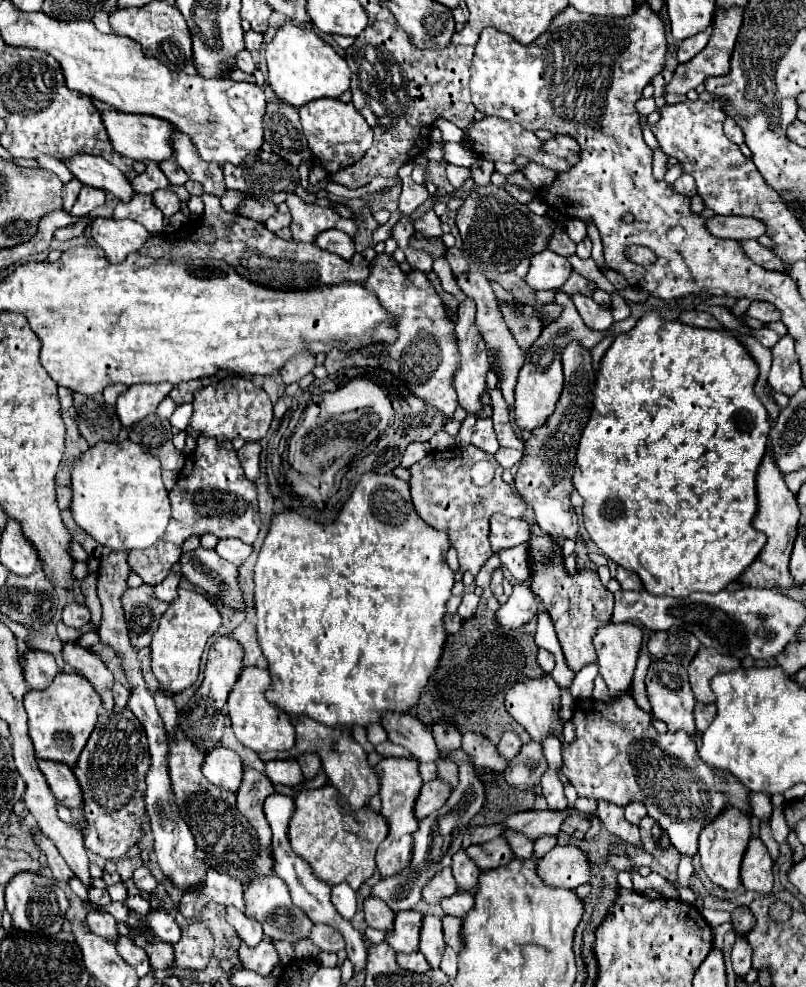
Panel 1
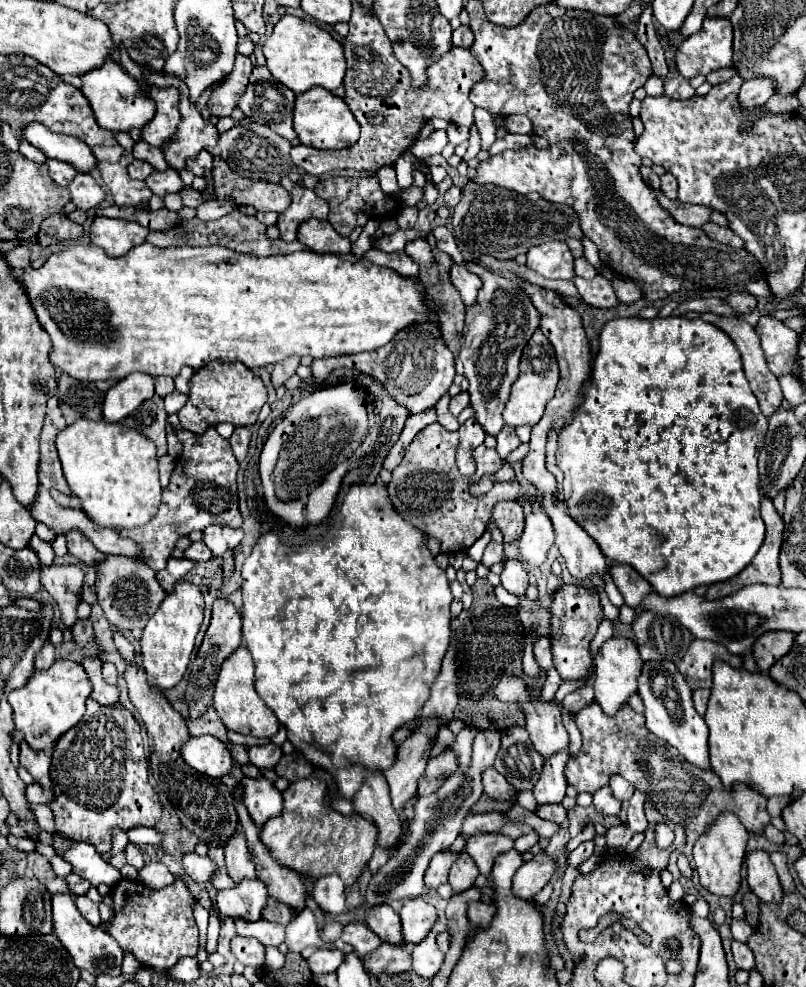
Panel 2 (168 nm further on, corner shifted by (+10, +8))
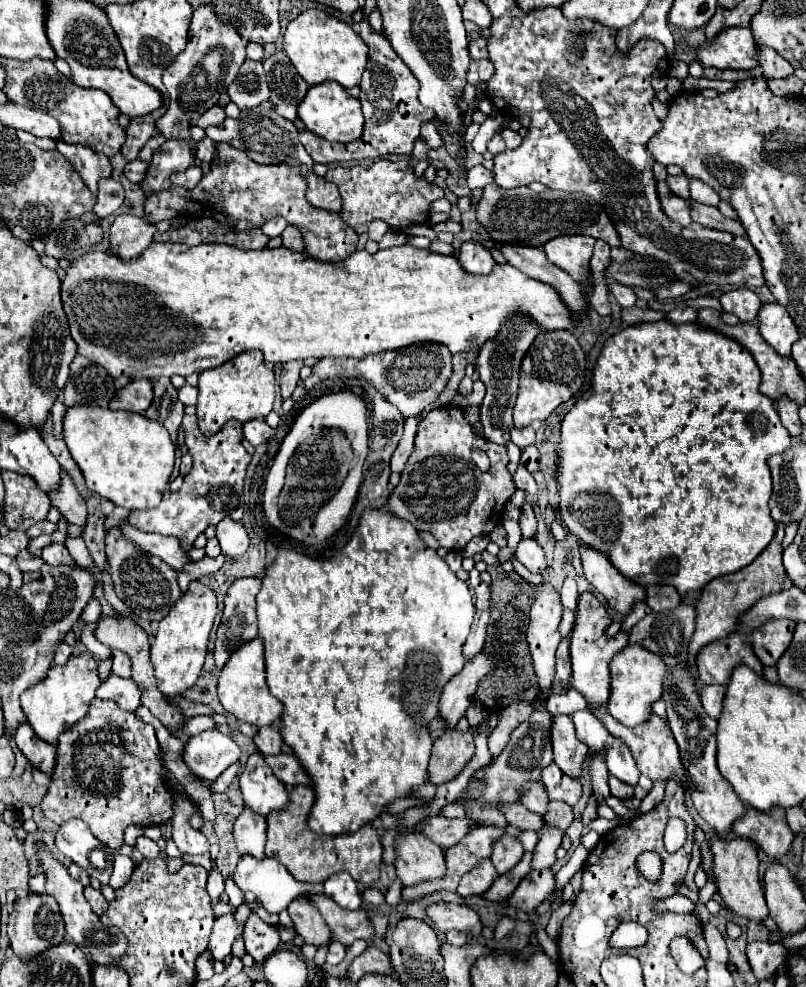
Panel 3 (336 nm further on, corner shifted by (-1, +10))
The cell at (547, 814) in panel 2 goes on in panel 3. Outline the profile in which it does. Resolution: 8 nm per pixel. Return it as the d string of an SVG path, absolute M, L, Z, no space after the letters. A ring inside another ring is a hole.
M549 802L549 808L547 808L547 814L543 816L543 820L561 830L567 830L573 822L573 808L567 806L565 802Z

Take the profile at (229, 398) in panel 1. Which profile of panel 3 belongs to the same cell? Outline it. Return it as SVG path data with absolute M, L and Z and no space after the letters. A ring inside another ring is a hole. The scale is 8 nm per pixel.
M259 350L243 352L223 366L203 370L199 374L199 400L197 400L197 422L205 436L217 434L217 430L227 420L249 422L255 418L265 418L273 410L275 400L275 376L273 370L263 362Z

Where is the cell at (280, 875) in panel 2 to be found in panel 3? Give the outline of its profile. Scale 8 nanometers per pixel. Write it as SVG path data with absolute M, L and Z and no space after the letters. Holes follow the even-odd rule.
M299 894L289 906L287 912L295 924L295 930L299 936L305 938L307 944L323 946L331 938L331 932L327 930L327 924L323 922L319 910L309 902L305 894Z

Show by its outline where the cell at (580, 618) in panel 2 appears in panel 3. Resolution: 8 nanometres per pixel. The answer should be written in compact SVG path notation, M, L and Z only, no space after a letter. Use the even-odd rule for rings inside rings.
M583 592L579 602L577 602L577 616L575 616L575 624L571 630L571 688L579 690L585 700L589 702L589 706L603 706L607 704L609 698L609 662L613 658L613 654L617 654L623 646L627 646L629 642L629 632L621 630L615 636L607 634L609 624L613 622L611 612L591 594L591 592Z

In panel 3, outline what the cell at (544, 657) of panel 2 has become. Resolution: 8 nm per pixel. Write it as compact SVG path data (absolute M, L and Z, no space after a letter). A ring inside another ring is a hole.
M563 638L559 648L557 648L557 674L555 674L555 682L553 688L555 692L561 692L563 686L569 686L569 678L571 678L571 660L569 660L569 638Z

